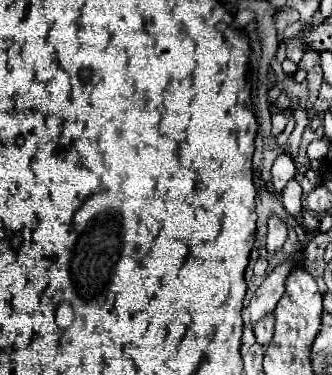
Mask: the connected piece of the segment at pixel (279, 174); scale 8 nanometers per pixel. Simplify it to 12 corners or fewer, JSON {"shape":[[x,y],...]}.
{"shape":[[289,150],[271,168],[271,180],[277,194],[297,174]]}

